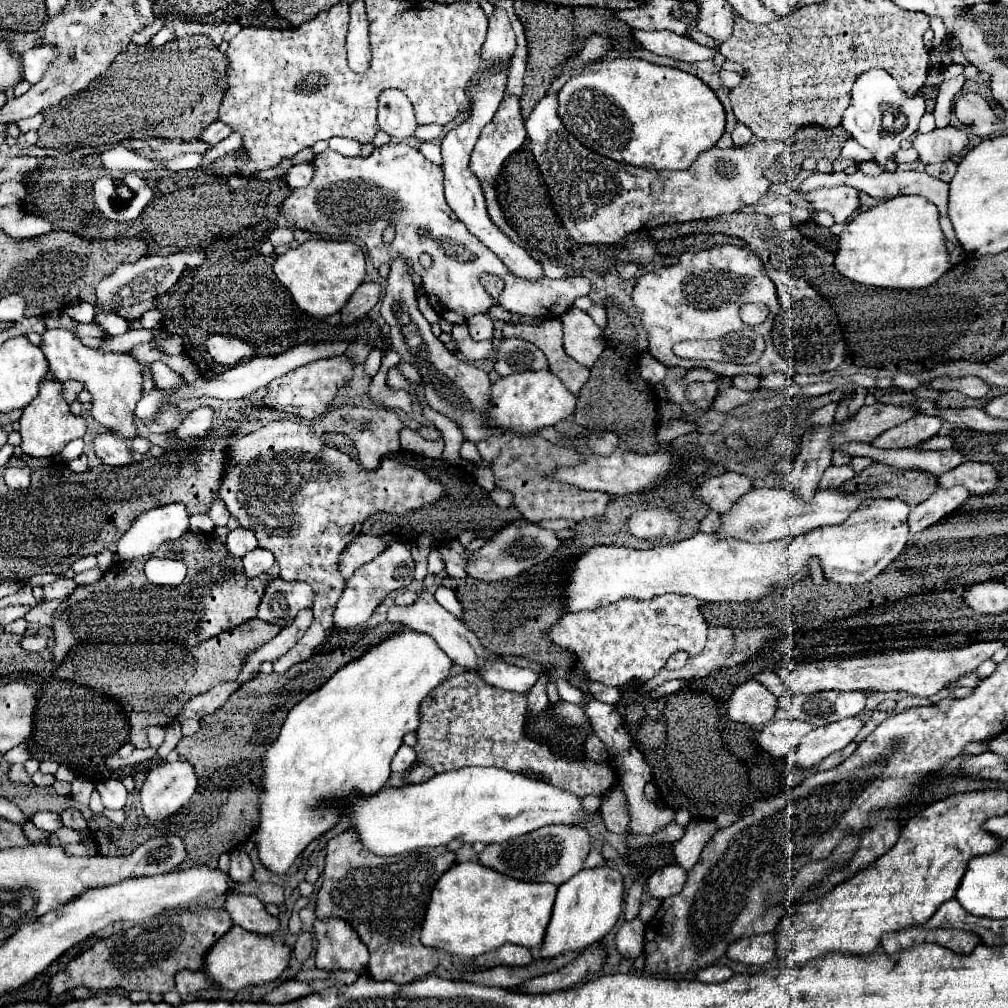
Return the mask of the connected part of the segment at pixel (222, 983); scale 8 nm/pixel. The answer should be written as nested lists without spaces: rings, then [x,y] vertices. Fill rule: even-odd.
[[[232,926],[220,940],[216,940],[204,954],[202,972],[212,978],[214,986],[222,990],[242,990],[246,986],[258,986],[270,982],[282,974],[288,966],[290,948],[278,936],[260,936],[240,926]]]

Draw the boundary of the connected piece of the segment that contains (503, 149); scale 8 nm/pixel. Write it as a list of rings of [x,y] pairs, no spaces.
[[[504,96],[498,112],[494,114],[492,122],[482,130],[474,150],[472,150],[472,158],[470,158],[470,170],[472,174],[480,180],[480,182],[486,182],[490,186],[496,188],[496,180],[498,180],[498,174],[502,170],[502,164],[504,160],[516,152],[526,140],[526,130],[524,130],[524,122],[522,122],[522,116],[520,116],[520,104],[518,104],[518,98],[516,96]]]

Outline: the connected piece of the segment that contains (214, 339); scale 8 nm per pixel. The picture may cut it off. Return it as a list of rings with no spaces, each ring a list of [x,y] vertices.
[[[210,336],[206,342],[206,348],[218,364],[228,364],[228,366],[236,366],[244,358],[253,357],[256,354],[256,346],[230,336]]]

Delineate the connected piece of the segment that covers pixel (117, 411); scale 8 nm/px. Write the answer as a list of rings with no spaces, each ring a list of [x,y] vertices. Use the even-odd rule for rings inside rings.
[[[44,330],[40,348],[48,358],[50,372],[56,376],[56,380],[70,378],[84,384],[84,390],[88,390],[92,396],[90,412],[96,422],[100,422],[104,428],[120,436],[136,437],[138,430],[134,422],[134,408],[136,408],[136,402],[144,396],[142,392],[144,366],[136,358],[122,352],[102,352],[96,348],[84,346],[80,338],[76,338],[68,330]]]

